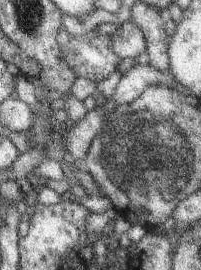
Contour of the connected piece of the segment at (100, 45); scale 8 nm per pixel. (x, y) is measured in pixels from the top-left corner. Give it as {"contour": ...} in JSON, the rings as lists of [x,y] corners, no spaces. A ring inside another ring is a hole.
{"contour":[[[63,27],[58,31],[57,41],[62,52],[62,59],[77,77],[86,77],[95,84],[112,75],[120,57],[110,49],[110,36],[94,33],[94,30],[74,37]]]}

